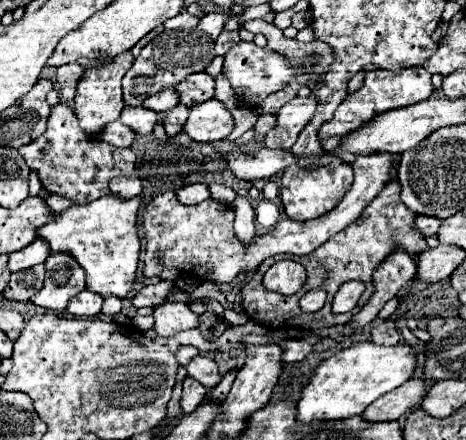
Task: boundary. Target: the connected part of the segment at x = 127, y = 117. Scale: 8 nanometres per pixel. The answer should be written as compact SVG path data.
M125 106L121 112L121 122L127 124L137 134L151 134L153 126L157 122L157 112L147 112L147 108L143 108L143 106L139 106L139 108Z

